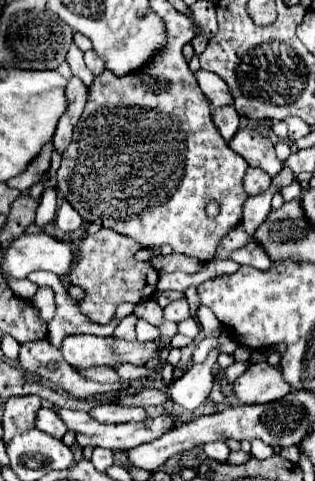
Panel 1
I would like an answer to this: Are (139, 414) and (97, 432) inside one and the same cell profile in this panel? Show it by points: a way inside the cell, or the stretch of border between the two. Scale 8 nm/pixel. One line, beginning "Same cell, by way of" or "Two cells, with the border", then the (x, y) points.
Two cells, with the border (89, 413), (90, 417), (93, 417), (94, 419), (96, 419), (96, 421), (105, 424), (140, 422), (145, 421), (148, 417)

